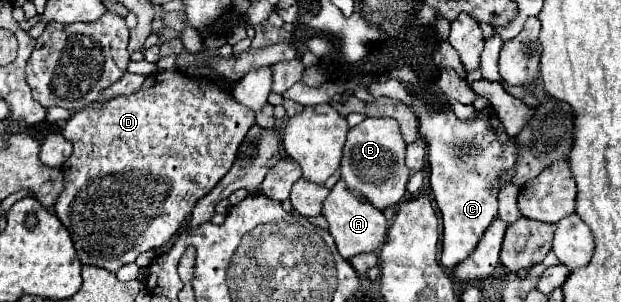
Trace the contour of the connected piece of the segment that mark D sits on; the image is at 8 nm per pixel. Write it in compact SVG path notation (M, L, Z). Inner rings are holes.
M180 70L154 72L146 76L138 92L112 98L104 110L86 108L66 120L62 134L72 142L74 152L62 166L66 188L54 212L68 228L80 262L116 272L134 262L138 254L166 244L190 216L194 204L230 170L238 146L254 124L256 116L238 106L232 92L216 80L188 76Z

